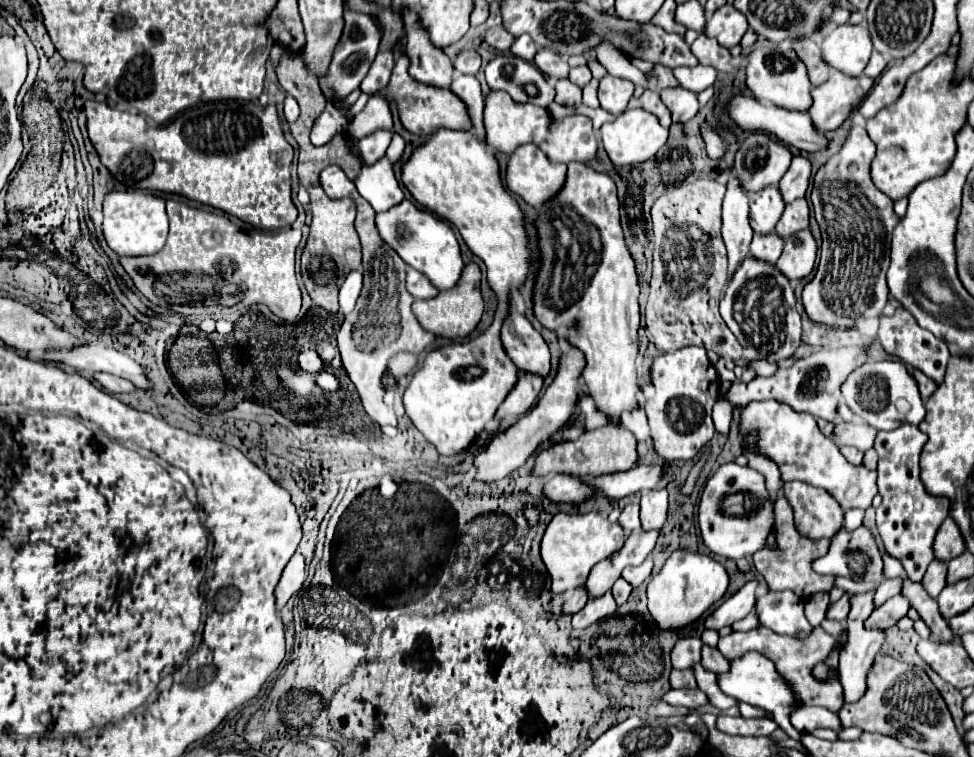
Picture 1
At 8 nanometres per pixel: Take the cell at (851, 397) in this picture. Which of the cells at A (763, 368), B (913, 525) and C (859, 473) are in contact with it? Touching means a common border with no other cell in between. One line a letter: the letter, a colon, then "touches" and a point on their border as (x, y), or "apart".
A: apart
B: touches (898, 426)
C: apart

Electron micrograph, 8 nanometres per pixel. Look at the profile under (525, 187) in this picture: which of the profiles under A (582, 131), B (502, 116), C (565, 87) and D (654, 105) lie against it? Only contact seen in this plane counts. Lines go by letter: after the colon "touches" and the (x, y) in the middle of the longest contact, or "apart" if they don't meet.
A: touches (550, 159)
B: touches (525, 144)
C: apart
D: apart

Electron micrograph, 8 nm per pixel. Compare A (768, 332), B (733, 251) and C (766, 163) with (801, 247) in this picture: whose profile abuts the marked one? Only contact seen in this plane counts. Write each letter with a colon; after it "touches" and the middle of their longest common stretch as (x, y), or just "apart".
A: touches (784, 274)
B: apart
C: apart

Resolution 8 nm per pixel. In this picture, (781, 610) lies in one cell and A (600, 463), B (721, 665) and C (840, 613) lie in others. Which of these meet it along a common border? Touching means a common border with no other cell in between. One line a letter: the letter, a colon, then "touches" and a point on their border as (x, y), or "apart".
A: apart
B: apart
C: apart

